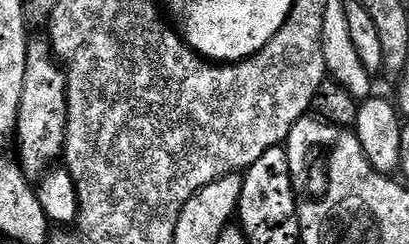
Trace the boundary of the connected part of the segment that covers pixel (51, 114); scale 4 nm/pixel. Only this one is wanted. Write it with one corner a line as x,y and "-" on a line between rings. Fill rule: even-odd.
30,53
28,55
27,68
24,70
23,92
20,96
19,103
16,130
19,155
17,155
17,158
20,160
21,168
30,177
38,174
38,176
41,176
47,170
45,167
57,155
59,158
60,152
64,147
62,138
66,134
68,75
63,68
61,71
57,67
59,64
49,54
47,55
36,55
36,53

